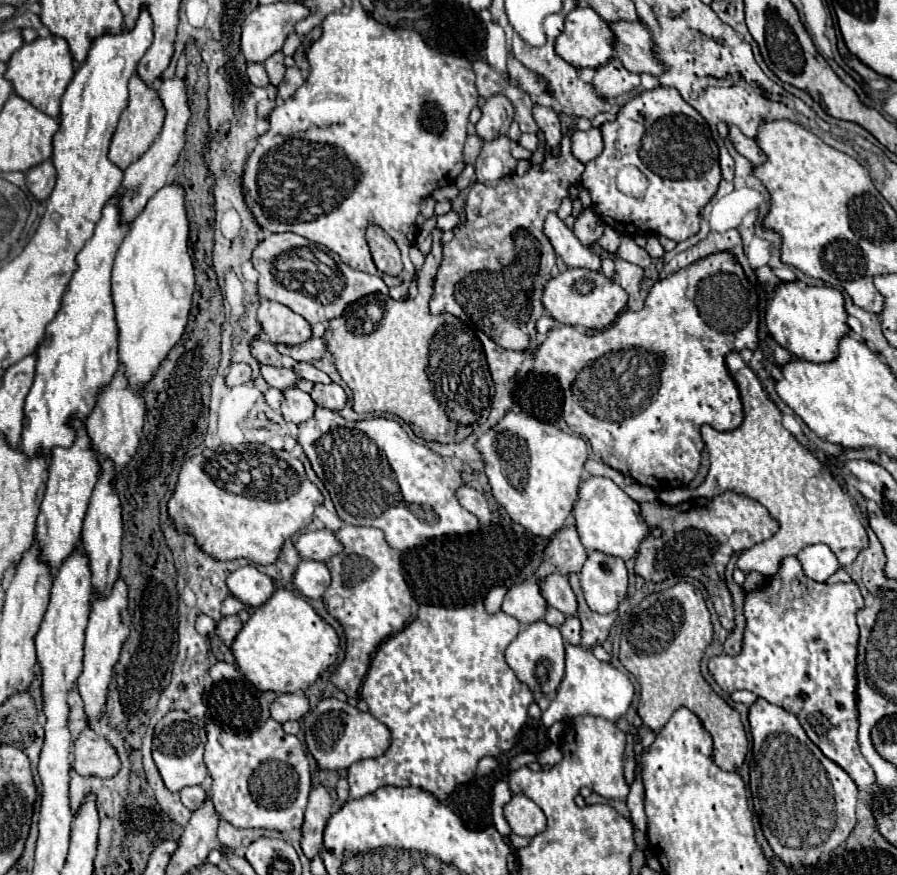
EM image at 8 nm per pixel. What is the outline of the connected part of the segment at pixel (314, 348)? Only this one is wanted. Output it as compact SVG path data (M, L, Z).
M308 339L300 345L276 345L276 349L282 353L282 355L288 355L292 357L294 361L316 361L320 359L324 353L326 353L326 347L324 347L324 341L322 339Z

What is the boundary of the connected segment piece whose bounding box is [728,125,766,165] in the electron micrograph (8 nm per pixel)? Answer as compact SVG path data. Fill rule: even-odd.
M730 125L730 129L728 129L728 139L732 141L732 145L736 147L736 151L742 155L742 157L746 157L752 165L756 163L764 163L766 161L766 155L762 153L762 149L756 145L756 141L754 139L750 139L750 137L746 137L738 127L734 127L734 125Z

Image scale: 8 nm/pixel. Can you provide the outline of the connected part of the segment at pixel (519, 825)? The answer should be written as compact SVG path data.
M512 795L510 803L504 805L504 817L512 833L528 839L546 829L546 817L542 809L526 795Z

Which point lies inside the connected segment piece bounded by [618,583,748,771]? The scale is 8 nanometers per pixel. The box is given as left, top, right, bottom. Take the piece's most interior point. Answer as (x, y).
(662, 644)

